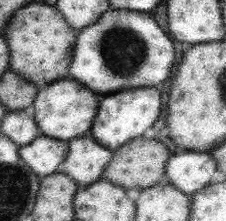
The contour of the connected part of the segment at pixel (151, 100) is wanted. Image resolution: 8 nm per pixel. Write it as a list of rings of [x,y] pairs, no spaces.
[[[132,88],[132,90],[124,90],[124,92],[99,98],[99,100],[98,110],[90,126],[90,134],[92,134],[90,137],[98,140],[98,144],[102,144],[108,150],[116,150],[126,140],[140,136],[146,128],[154,124],[162,108],[160,94],[156,88]]]

